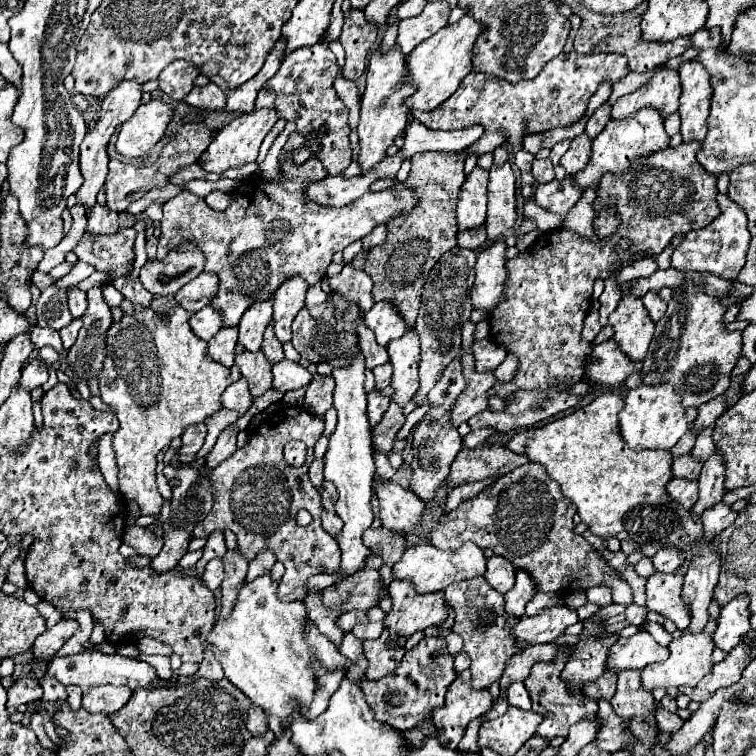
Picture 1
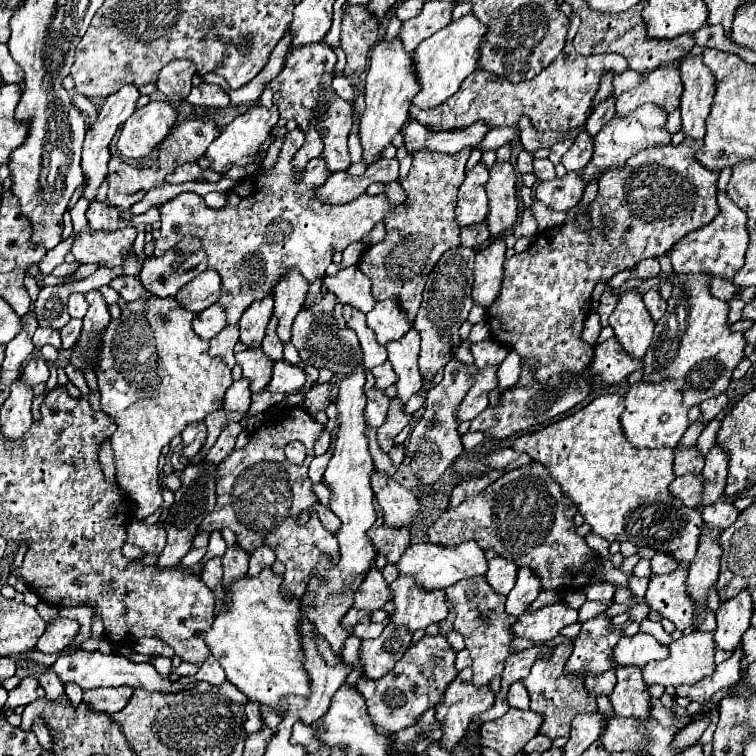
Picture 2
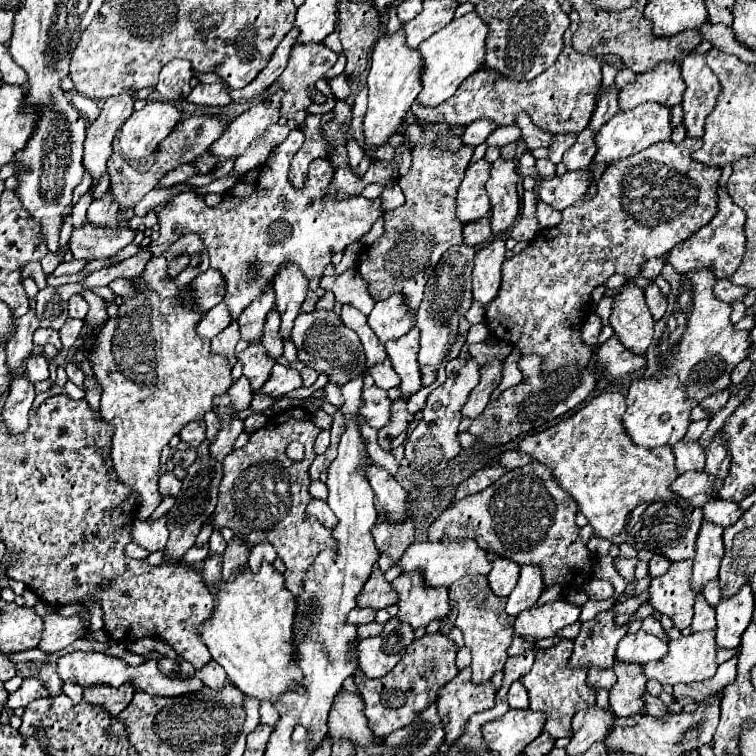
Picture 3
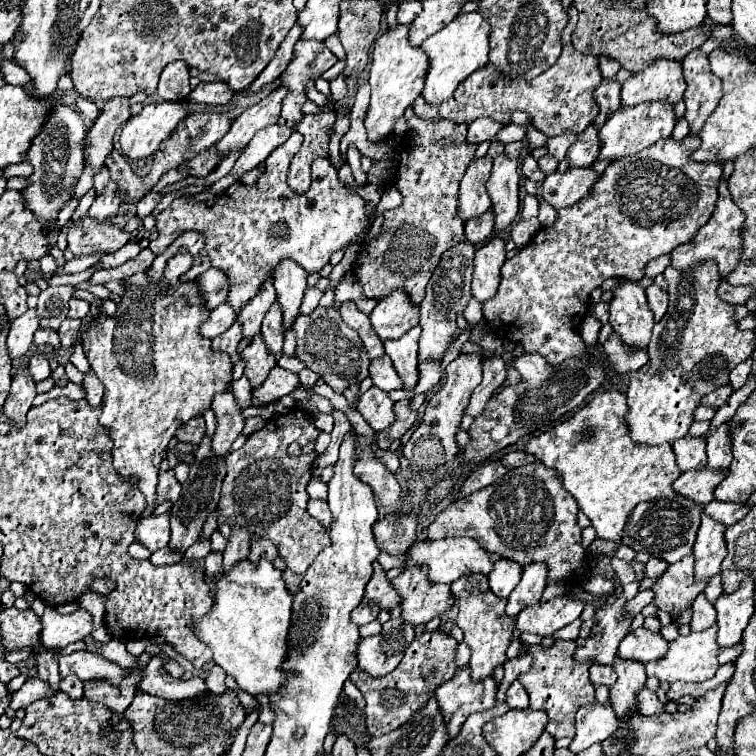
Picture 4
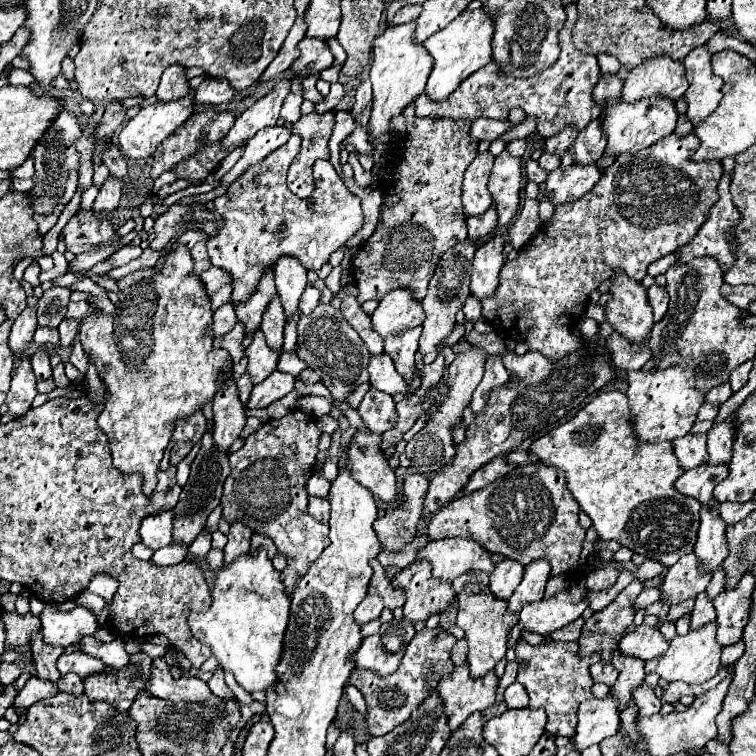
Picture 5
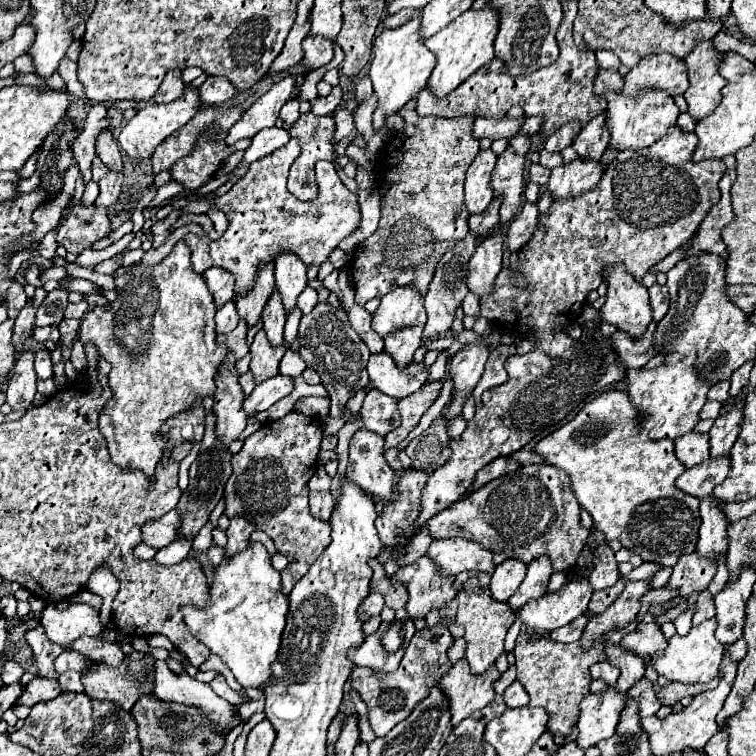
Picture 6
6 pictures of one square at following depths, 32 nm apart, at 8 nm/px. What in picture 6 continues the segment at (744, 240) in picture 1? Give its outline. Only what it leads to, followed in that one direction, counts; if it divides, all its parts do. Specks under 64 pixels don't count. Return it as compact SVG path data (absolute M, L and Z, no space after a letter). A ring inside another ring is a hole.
M726 170L726 174L722 176L720 202L714 204L714 208L710 208L708 216L702 220L698 234L692 238L690 248L686 250L686 258L708 252L708 254L716 254L724 262L728 262L728 246L722 240L722 230L736 218L736 214L732 210L732 202L730 202L730 186L732 186L734 178L736 178L734 170Z

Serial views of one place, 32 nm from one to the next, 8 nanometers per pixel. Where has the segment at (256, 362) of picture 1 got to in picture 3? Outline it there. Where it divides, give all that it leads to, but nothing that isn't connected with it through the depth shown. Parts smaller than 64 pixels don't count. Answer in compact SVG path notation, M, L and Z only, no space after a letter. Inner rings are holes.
M262 344L248 346L244 352L238 354L238 360L244 366L244 376L252 384L252 392L258 392L268 382L270 372L272 372L272 366L276 364L276 360L272 360L264 352L264 346Z

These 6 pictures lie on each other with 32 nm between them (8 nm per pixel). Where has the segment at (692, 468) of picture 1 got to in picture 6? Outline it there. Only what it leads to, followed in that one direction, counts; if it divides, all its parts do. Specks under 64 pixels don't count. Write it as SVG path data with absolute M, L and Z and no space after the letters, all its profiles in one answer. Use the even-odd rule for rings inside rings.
M690 432L688 436L680 436L674 440L676 456L686 466L692 468L704 460L708 460L708 434Z

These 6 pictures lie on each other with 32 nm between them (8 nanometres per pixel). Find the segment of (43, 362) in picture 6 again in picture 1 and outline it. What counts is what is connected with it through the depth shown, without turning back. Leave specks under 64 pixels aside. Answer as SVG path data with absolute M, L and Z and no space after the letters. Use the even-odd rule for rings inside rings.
M32 358L24 366L24 370L22 370L22 378L20 378L18 386L24 388L24 390L34 390L38 386L44 386L46 380L48 380L48 368L46 368L46 364L42 364L40 360Z

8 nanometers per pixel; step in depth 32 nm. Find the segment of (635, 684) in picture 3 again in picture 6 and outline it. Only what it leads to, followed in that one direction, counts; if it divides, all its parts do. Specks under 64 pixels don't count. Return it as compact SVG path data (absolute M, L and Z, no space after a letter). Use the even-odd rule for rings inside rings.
M606 644L606 654L608 660L620 668L620 678L616 682L616 692L620 692L624 698L628 698L628 690L644 678L644 660L640 656L632 656L632 652L624 652L620 646L610 646Z

